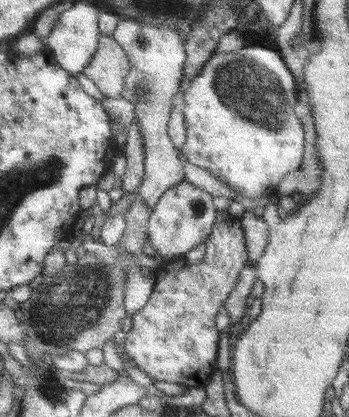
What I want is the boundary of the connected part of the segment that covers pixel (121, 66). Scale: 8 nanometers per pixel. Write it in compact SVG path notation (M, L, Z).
M103 35L96 57L85 73L112 98L122 98L132 68L128 51L112 36Z

